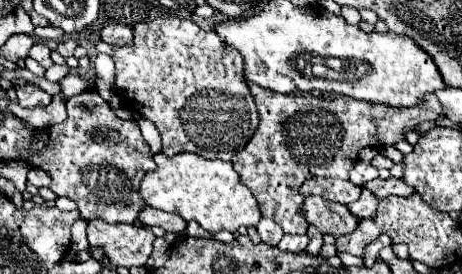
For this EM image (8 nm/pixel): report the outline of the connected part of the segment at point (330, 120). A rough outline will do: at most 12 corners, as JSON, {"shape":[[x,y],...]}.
{"shape":[[255,83],[261,123],[231,163],[261,215],[359,199],[361,149],[445,115],[433,93],[389,107]]}

